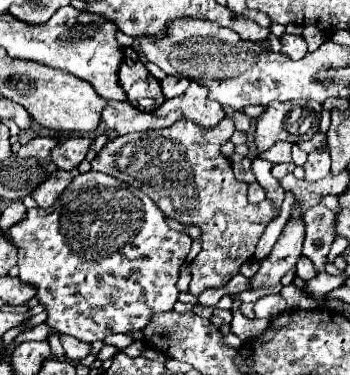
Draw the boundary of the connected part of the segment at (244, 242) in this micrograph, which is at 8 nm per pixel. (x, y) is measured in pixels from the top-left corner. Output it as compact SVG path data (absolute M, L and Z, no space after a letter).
M222 118L212 130L202 130L194 122L178 120L162 130L118 136L90 162L92 170L140 188L168 218L202 228L202 250L190 264L190 292L196 296L208 288L222 288L238 274L238 268L254 256L264 228L276 216L276 208L270 200L262 200L260 204L248 202L248 184L234 178L230 160L220 152L222 144L226 144L234 132L230 118Z

